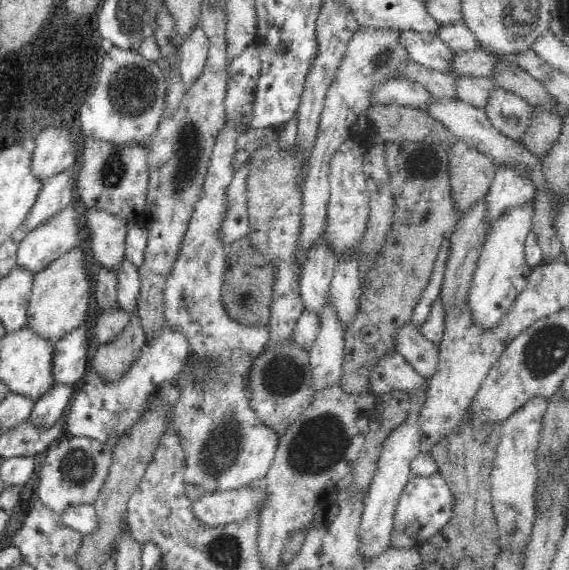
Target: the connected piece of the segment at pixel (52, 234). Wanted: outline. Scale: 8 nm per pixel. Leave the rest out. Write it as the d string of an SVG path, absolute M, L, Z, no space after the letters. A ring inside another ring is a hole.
M79 201L71 203L70 207L63 209L51 220L38 225L25 239L19 242L17 249L16 265L28 269L33 273L45 269L58 257L71 252L79 246L79 232L84 228L84 219L80 209Z

